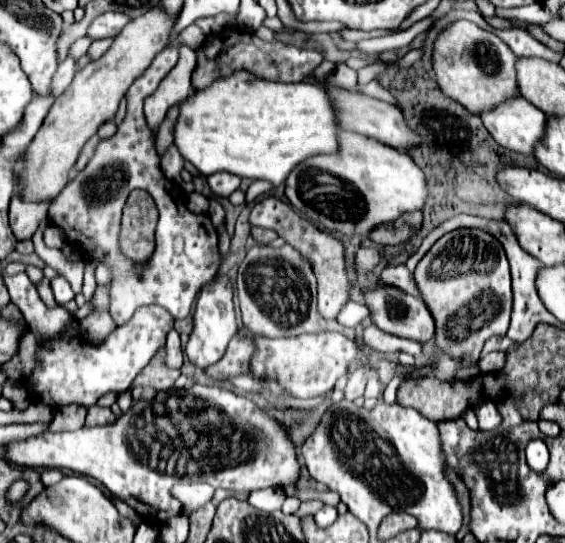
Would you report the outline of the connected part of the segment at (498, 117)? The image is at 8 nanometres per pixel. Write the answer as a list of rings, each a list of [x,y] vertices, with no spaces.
[[[518,97],[510,99],[510,103],[500,103],[500,107],[482,115],[482,121],[500,147],[534,157],[536,143],[546,135],[548,119],[530,101]]]

